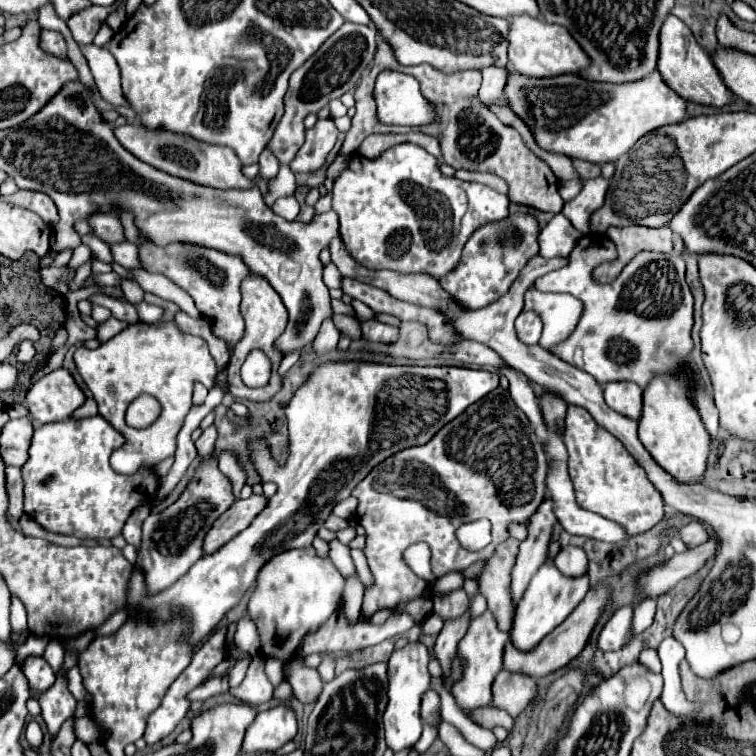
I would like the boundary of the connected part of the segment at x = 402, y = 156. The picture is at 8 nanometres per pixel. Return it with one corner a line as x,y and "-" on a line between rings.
410,143
396,145
372,161
356,155
340,179
336,179
332,191
332,209
340,217
340,237
358,263
368,269
426,273
436,279
448,275
448,271
456,267
466,241
478,227
506,219
510,215
508,205
510,201
506,195
500,195
486,185
444,177
438,169
438,159

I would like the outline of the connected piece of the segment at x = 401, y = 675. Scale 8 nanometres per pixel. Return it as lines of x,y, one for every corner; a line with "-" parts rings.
420,641
416,643
408,643
402,649
394,649
388,661
388,677
390,677
390,687
388,687
388,707
384,713
384,729
386,729
386,743
388,747
398,753
406,747
416,745
416,741
422,735
422,719
420,719
420,701
422,695
430,689
430,671
428,671
428,663
430,663
432,655
428,651
428,647

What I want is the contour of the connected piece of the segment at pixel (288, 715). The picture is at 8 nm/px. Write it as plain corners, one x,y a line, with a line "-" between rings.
278,705
264,713
258,713
254,723
246,731
242,753
268,753
280,749
292,741
298,731
296,713
292,707

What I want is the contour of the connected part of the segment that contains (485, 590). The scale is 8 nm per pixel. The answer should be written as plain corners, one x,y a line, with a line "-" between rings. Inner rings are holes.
506,539
504,543
500,543
496,553
490,559
486,559
486,567
478,577
480,593
488,599
488,609
494,613
498,627
506,633
512,631
514,619
514,603
510,595
512,581
510,571
516,561
518,545
520,541
516,539

